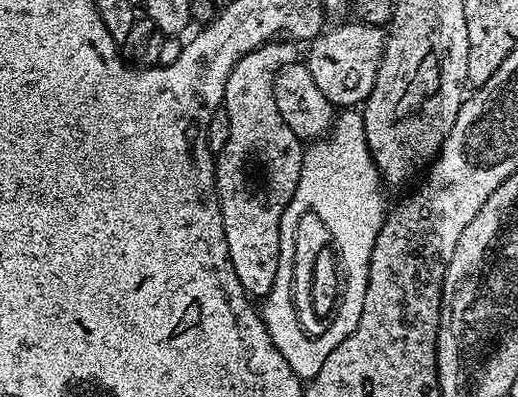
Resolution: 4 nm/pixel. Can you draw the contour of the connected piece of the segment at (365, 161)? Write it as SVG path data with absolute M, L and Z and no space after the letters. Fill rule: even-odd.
M354 108L343 109L335 117L328 133L311 141L303 149L300 180L280 220L276 276L272 279L270 290L260 306L262 323L266 326L276 352L280 352L280 356L288 362L288 368L292 368L297 378L314 378L316 372L320 372L324 360L328 360L328 352L332 352L336 344L348 340L348 336L356 332L356 324L360 324L360 312L364 312L364 292L368 292L368 268L372 248L376 244L376 236L380 232L384 217L382 194L378 191L378 186L380 187L380 175L366 143L361 113ZM306 210L316 212L316 216L324 220L331 243L335 247L338 245L346 253L340 301L332 317L325 323L326 330L320 331L315 338L309 338L298 323L298 314L294 311L296 291L292 284L296 220L300 220L300 216L304 216Z

